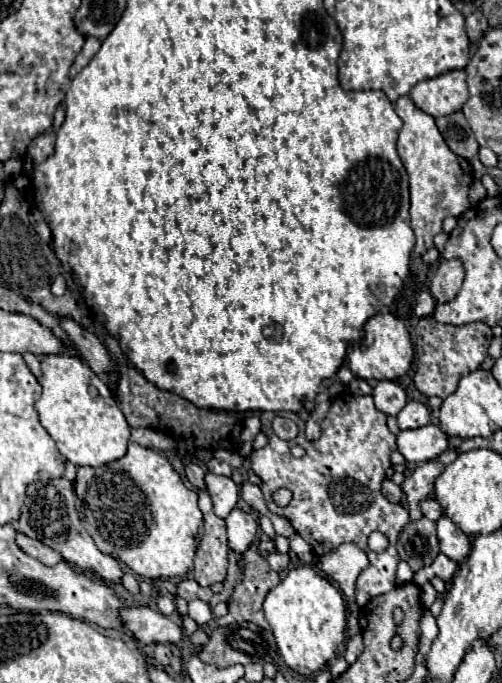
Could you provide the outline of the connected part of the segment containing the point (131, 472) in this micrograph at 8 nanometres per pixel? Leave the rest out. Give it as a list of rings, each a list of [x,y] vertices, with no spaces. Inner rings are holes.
[[[128,443],[128,453],[118,461],[106,463],[102,467],[78,467],[74,489],[78,497],[76,509],[80,521],[102,553],[116,557],[136,575],[146,579],[182,577],[192,569],[194,553],[198,547],[196,537],[202,533],[202,513],[196,503],[196,493],[186,489],[180,475],[172,469],[164,455],[138,443]]]

